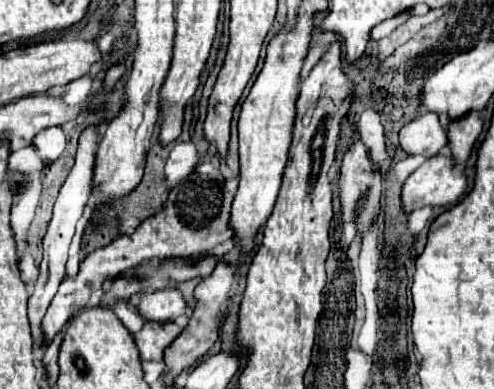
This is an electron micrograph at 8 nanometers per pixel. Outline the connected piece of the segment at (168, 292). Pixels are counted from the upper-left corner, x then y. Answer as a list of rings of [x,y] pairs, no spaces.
[[[165,288],[153,294],[143,294],[137,306],[143,318],[159,320],[159,322],[173,322],[187,310],[187,302],[183,294],[175,288]]]

